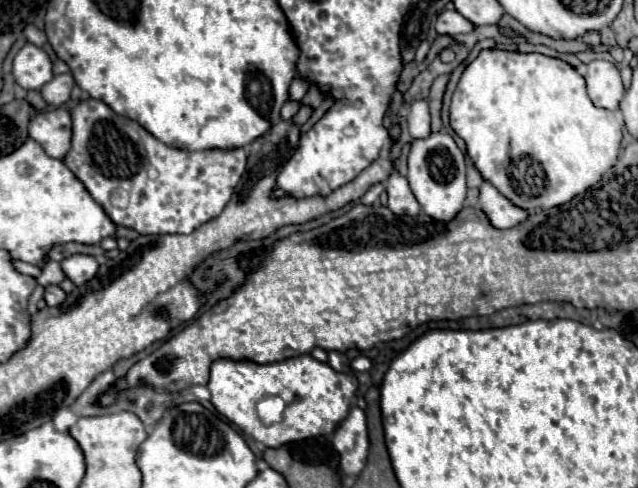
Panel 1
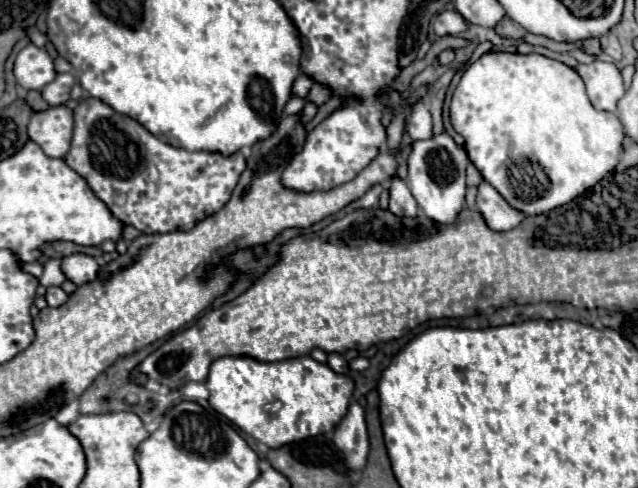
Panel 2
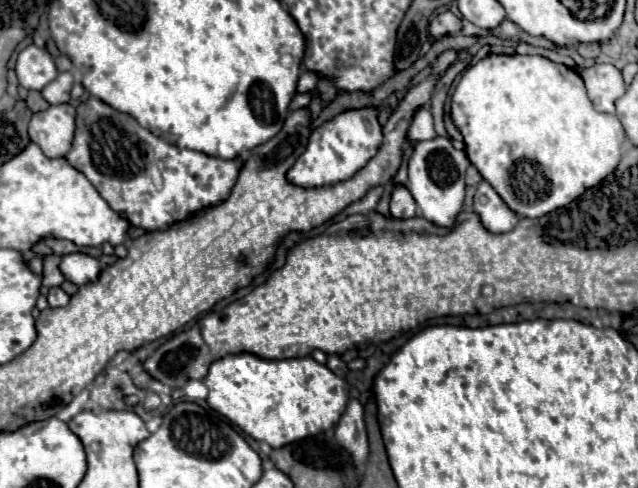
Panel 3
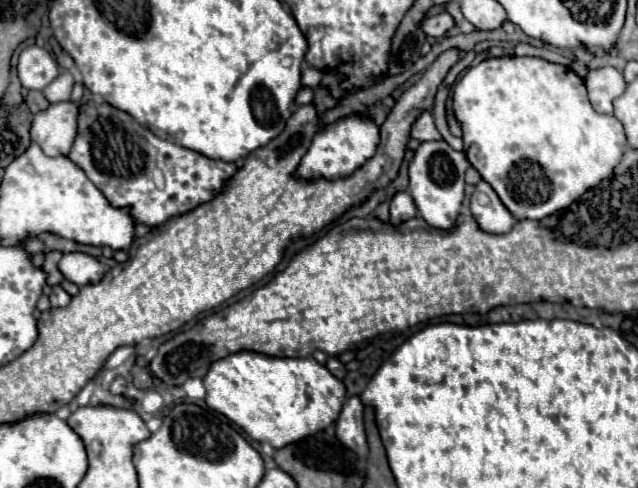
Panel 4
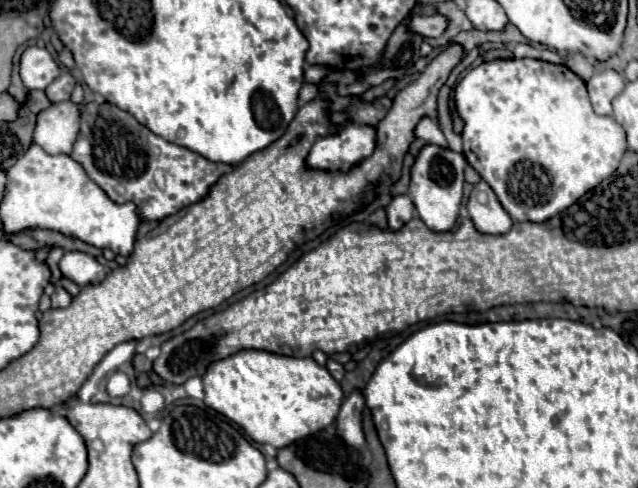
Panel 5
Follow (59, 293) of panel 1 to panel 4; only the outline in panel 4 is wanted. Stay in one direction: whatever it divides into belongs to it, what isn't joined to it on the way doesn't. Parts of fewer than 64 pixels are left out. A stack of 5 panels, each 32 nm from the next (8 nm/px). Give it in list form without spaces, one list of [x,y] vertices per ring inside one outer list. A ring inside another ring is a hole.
[[[54,286],[52,294],[50,294],[50,302],[52,302],[54,308],[58,308],[58,306],[68,306],[68,304],[70,304],[70,294],[66,294],[66,292],[62,290],[62,286]]]

